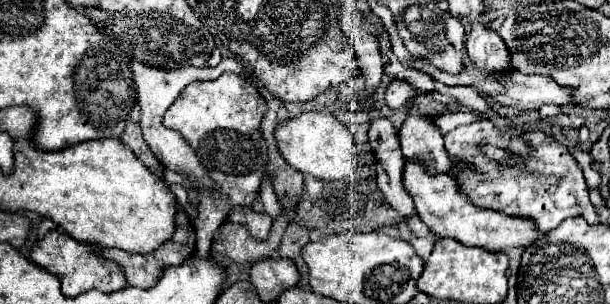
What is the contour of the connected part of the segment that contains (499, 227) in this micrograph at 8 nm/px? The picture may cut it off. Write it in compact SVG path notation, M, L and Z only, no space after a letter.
M406 162L404 166L404 186L408 194L414 198L416 212L422 218L422 222L442 238L454 238L462 242L464 246L482 246L486 250L504 250L512 246L530 246L530 242L536 242L544 234L534 226L536 222L530 218L520 218L520 216L506 216L498 210L490 208L478 208L472 204L472 200L458 190L458 182L448 176L430 176L418 162Z

